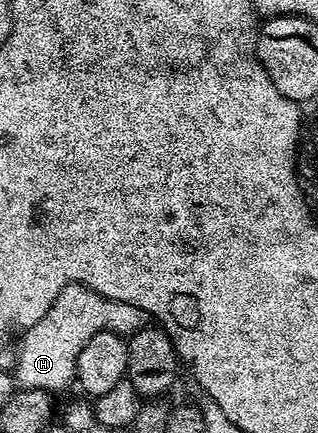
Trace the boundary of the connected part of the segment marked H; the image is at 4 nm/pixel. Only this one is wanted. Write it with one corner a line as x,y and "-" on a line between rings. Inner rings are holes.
72,284
64,287
60,291
60,295
56,295
56,299
48,307
44,319
40,319
40,323
36,323
31,329
28,329
17,346
17,384
23,389
44,389
47,391
62,389
69,381
71,384
75,380
74,368
76,367
76,359
80,355
84,343
88,343
88,339
92,339
92,335
96,335
97,333
129,335
135,329
147,328
147,325
148,315
140,307
132,307
128,303
120,303
119,301
102,297
95,289
89,289
87,285

